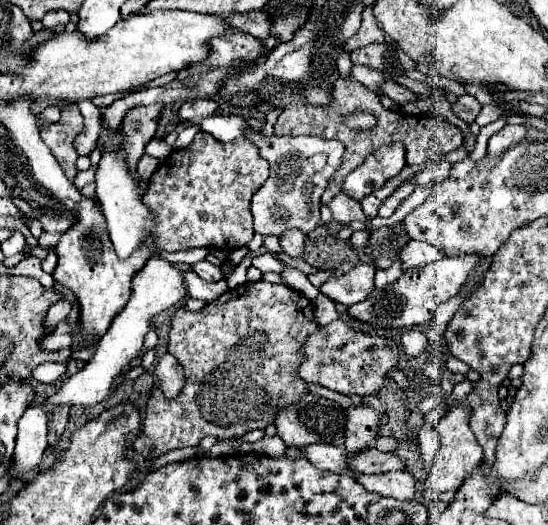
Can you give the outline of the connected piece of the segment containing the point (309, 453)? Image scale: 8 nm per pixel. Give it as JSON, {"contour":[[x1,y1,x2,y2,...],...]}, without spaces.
{"contour":[[313,443,307,447,299,447,299,449,309,463,313,463,315,467,319,467,323,471,355,475,351,469,347,469,347,451,341,451,333,445,325,445,325,443]]}

